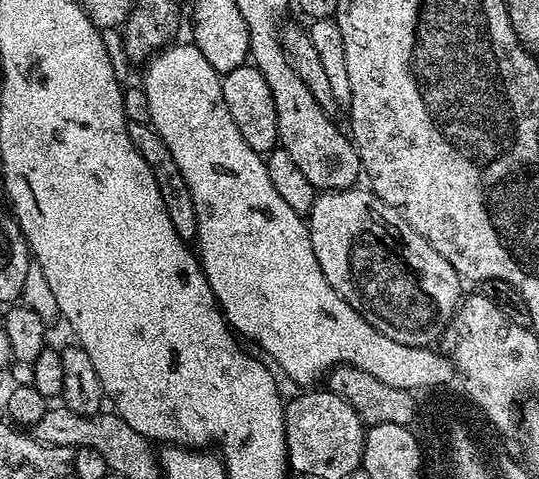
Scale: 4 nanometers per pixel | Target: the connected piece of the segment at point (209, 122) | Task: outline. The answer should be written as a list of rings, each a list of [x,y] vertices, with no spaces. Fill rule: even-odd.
[[[194,44],[177,45],[166,45],[160,52],[152,55],[151,61],[144,67],[146,70],[143,85],[147,92],[147,101],[151,107],[151,125],[163,140],[163,144],[167,144],[167,148],[171,148],[171,156],[175,156],[175,164],[179,164],[179,172],[183,172],[183,180],[187,180],[187,188],[191,188],[191,200],[195,200],[195,216],[197,217],[195,250],[199,255],[203,272],[207,276],[207,284],[211,288],[211,292],[217,297],[218,307],[224,314],[226,322],[242,339],[250,338],[262,350],[262,352],[260,351],[262,355],[270,354],[277,361],[278,367],[276,366],[276,369],[278,371],[281,369],[291,381],[298,382],[301,388],[320,383],[317,381],[320,378],[322,381],[334,366],[363,368],[363,372],[375,376],[375,380],[383,380],[383,384],[391,384],[391,388],[403,388],[410,392],[429,390],[432,386],[447,385],[453,378],[453,362],[451,359],[444,358],[443,355],[435,352],[436,349],[399,344],[399,340],[391,340],[391,336],[383,336],[383,332],[371,328],[371,324],[367,324],[367,320],[363,320],[363,316],[359,316],[359,312],[355,312],[355,308],[351,308],[351,304],[347,304],[347,300],[343,300],[343,296],[339,296],[339,292],[335,292],[331,288],[327,276],[323,276],[323,268],[319,268],[315,248],[311,248],[311,236],[306,219],[302,215],[296,214],[279,197],[279,192],[275,192],[275,188],[271,184],[271,176],[267,176],[265,158],[256,154],[251,148],[251,144],[247,144],[247,140],[243,140],[239,128],[235,128],[235,120],[231,120],[231,112],[227,112],[227,100],[223,100],[222,75],[207,62],[206,57],[199,52],[199,48]]]

